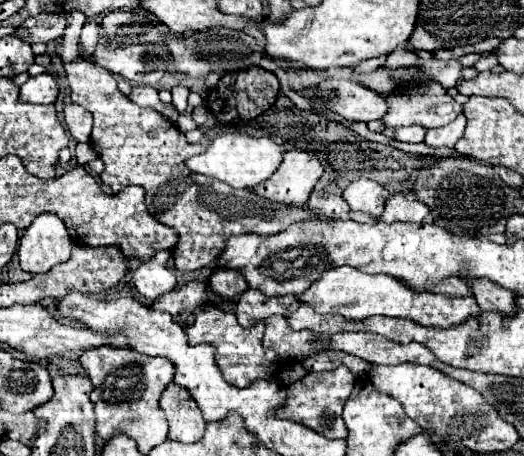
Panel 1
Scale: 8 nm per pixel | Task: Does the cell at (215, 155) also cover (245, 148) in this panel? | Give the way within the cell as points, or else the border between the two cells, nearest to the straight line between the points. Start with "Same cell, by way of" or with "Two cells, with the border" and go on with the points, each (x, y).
Same cell, by way of (230, 154)

